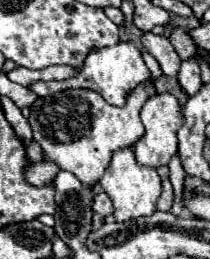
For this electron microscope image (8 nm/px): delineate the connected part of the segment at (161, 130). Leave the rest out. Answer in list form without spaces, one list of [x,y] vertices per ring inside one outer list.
[[[170,93],[152,95],[140,111],[146,133],[136,141],[136,163],[144,167],[166,167],[178,149],[176,131],[180,129],[180,103]]]

